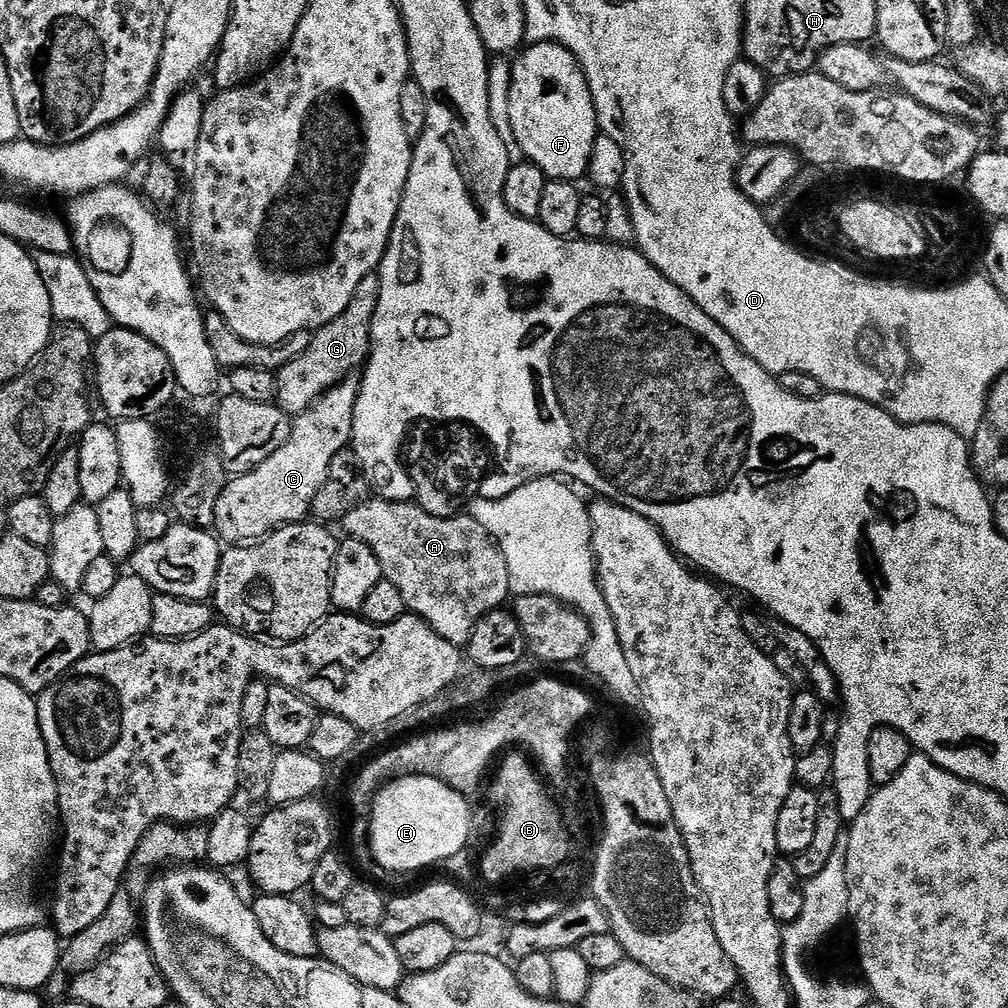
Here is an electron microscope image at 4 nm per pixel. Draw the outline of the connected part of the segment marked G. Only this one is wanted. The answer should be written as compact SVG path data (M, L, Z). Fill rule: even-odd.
M373 274L362 278L358 290L354 290L354 298L350 298L350 306L338 314L326 326L315 329L310 342L310 350L282 366L276 373L278 390L276 391L275 403L289 416L295 418L301 416L315 400L322 399L325 394L335 385L341 384L346 377L353 375L367 361L368 353L372 351L372 319L378 310L378 294L380 293L380 277Z

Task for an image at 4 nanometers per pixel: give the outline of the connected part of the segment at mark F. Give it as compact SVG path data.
M529 43L515 57L510 82L510 126L514 130L514 138L518 138L518 146L522 146L525 161L537 164L548 180L580 182L587 177L588 163L598 135L596 107L588 80L569 48L560 44Z

